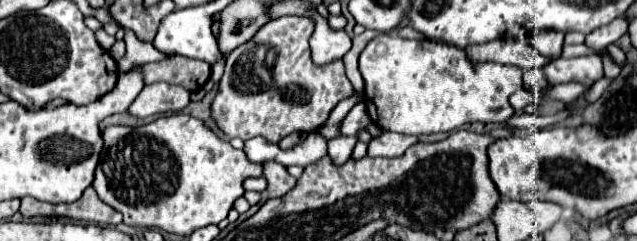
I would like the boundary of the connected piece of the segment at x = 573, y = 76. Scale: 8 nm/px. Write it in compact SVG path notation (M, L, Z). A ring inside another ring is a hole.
M586 55L586 57L576 57L576 59L554 59L542 67L546 79L550 85L556 83L582 83L586 85L586 91L592 89L592 85L604 77L604 67L602 59L598 55Z

